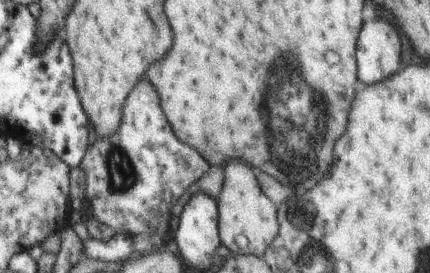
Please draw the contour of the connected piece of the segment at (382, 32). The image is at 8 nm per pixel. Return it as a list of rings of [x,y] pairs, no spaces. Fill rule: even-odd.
[[[371,18],[359,31],[358,77],[363,85],[379,82],[399,70],[399,34],[381,20]]]

